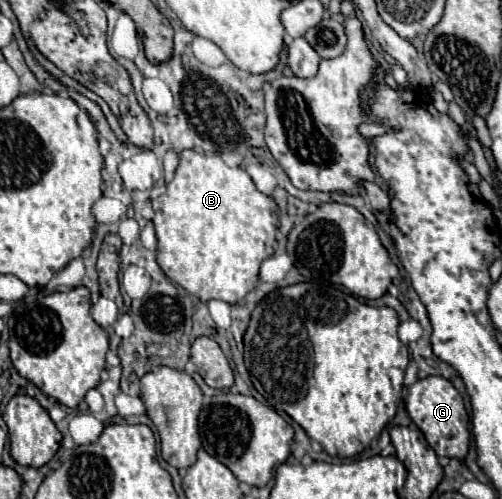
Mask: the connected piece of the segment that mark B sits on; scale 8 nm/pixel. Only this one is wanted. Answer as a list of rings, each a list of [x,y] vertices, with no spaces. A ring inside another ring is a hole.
[[[184,150],[180,154],[180,166],[174,180],[166,184],[166,192],[152,200],[154,228],[158,236],[158,264],[162,272],[188,294],[200,302],[212,298],[228,304],[240,304],[258,282],[260,264],[274,254],[276,230],[278,230],[278,206],[276,202],[258,192],[252,178],[242,168],[230,168],[220,156],[200,154],[196,150]]]

